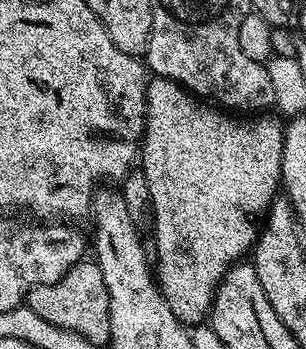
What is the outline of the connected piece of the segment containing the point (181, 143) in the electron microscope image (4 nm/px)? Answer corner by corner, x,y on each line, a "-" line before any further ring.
155,77
148,82
147,126
143,128
141,167
143,163
143,179
147,182
147,195
155,214
155,255
159,264
154,264
153,271
159,291
169,309
173,309
173,317
185,325
199,323
202,319
204,322
210,316
211,303
223,275
246,256
243,255
246,251
248,254
254,248
261,220
281,187
283,129
284,124
278,123
271,113
236,117
200,101
172,79

